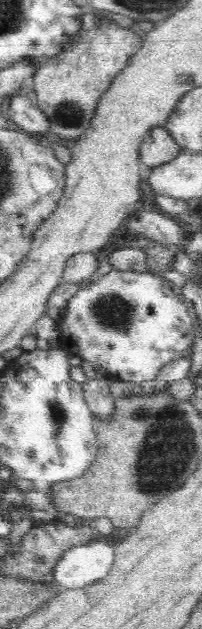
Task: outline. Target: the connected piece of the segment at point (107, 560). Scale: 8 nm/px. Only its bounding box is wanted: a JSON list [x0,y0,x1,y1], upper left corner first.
[50,539,116,589]

